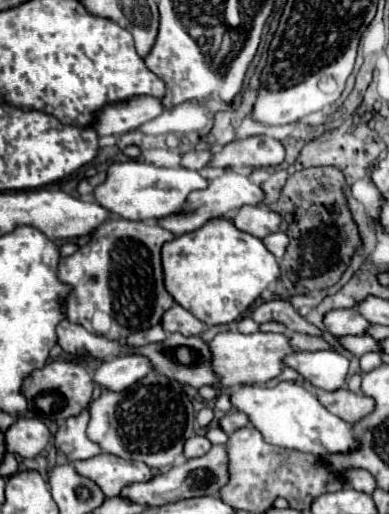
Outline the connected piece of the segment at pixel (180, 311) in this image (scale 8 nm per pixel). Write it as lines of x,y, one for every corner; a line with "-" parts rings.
173,304
165,314
163,314
163,330
165,332
179,332
183,336
197,336
205,324
199,322
193,314
189,314
185,308
181,308
179,304

